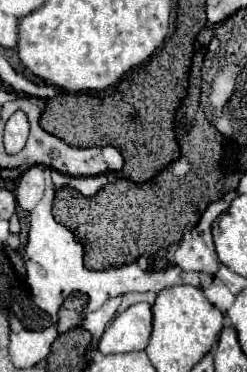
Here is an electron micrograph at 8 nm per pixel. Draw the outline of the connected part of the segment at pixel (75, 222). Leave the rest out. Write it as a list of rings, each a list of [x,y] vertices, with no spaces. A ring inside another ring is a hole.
[[[202,51],[194,57],[190,71],[188,95],[176,111],[178,141],[184,141],[184,157],[190,161],[190,173],[174,177],[170,167],[158,173],[152,181],[136,185],[128,179],[118,179],[102,187],[96,195],[84,197],[76,189],[62,187],[54,199],[54,217],[60,225],[68,227],[76,241],[84,247],[84,265],[88,269],[112,269],[134,263],[144,253],[154,255],[174,243],[180,243],[186,231],[196,227],[204,209],[224,197],[226,189],[220,187],[220,159],[222,135],[212,127],[200,107],[200,63]],[[200,169],[200,179],[198,179]]]

